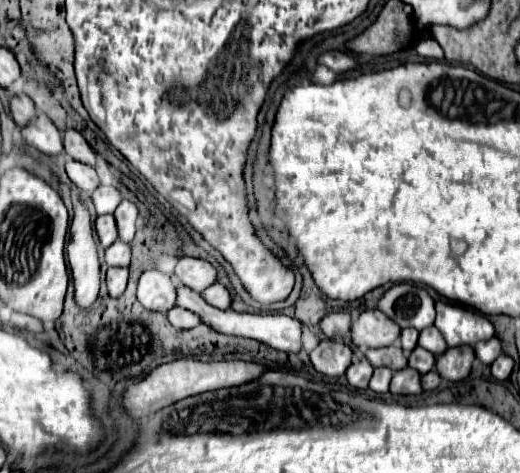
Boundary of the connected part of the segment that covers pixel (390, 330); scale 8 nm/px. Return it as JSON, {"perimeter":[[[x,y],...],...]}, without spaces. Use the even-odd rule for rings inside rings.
{"perimeter":[[[364,311],[352,323],[352,341],[358,347],[384,347],[396,343],[400,337],[400,327],[382,311]]]}

